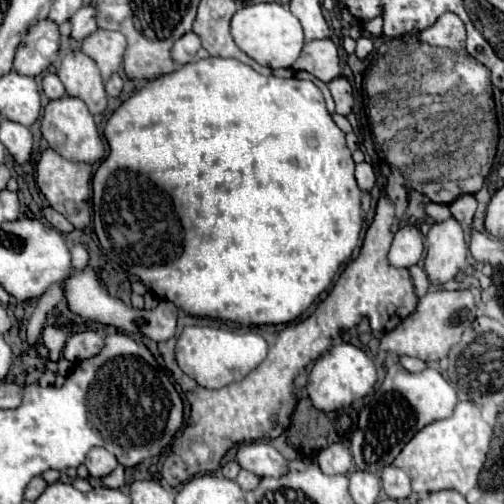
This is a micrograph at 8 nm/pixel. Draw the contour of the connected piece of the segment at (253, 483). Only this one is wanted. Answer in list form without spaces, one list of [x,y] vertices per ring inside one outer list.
[[[241,469],[241,473],[237,475],[237,485],[239,485],[243,491],[253,491],[253,487],[257,487],[257,483],[261,483],[261,479],[259,479],[257,475],[253,475],[251,471]]]

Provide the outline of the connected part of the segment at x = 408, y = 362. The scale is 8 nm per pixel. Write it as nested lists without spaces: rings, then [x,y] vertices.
[[[401,357],[401,365],[403,365],[407,371],[411,371],[411,373],[423,371],[423,369],[427,367],[427,363],[421,361],[421,359],[417,359],[417,357]]]

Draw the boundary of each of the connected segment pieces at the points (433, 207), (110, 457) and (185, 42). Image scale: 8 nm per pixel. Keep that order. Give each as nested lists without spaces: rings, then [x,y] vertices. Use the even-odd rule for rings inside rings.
[[[433,201],[425,203],[423,209],[425,209],[425,213],[427,213],[431,219],[435,219],[435,221],[445,221],[445,219],[449,219],[449,215],[451,215],[451,211],[449,211],[447,205],[433,203]]]
[[[93,447],[89,453],[87,453],[87,459],[85,459],[85,467],[89,469],[89,475],[93,479],[103,479],[105,475],[109,475],[115,467],[117,467],[117,457],[113,453],[109,453],[107,449],[103,447]]]
[[[185,33],[181,39],[177,39],[177,43],[173,43],[173,51],[171,51],[173,61],[179,65],[195,61],[199,47],[201,47],[199,37],[195,33]]]

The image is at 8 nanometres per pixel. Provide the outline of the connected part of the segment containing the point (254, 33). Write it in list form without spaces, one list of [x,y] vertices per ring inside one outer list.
[[[277,1],[239,9],[231,19],[231,35],[241,51],[245,51],[257,63],[269,65],[271,69],[291,67],[301,55],[301,49],[305,45],[299,19],[285,5]]]

